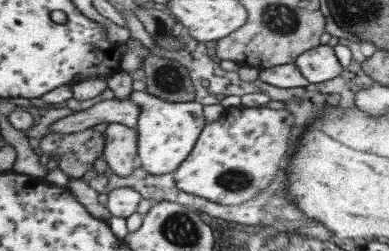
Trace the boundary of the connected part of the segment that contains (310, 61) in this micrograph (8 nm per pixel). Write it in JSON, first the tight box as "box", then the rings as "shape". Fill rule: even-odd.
{"box":[296,44,343,83],"shape":[[[321,44],[296,59],[301,73],[310,83],[323,83],[343,73],[343,65],[339,63],[339,57],[335,55],[333,48],[331,45]]]}

